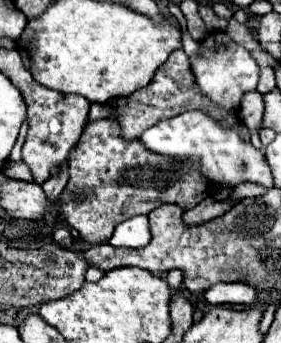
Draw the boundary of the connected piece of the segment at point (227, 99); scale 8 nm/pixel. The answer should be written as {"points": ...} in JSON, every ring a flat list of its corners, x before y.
{"points":[[214,35,204,39,200,43,200,57,190,57,192,71,196,75,198,87,218,105,222,105,228,111,236,111,240,105,240,99,244,91,254,91,258,81,248,81,248,79,258,79,260,77,260,67,252,59,252,55,238,43,232,43,232,53,224,43,216,43]]}

